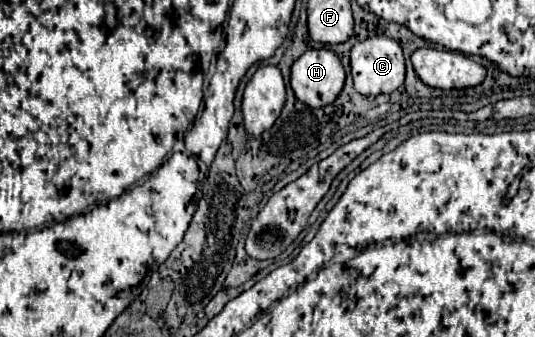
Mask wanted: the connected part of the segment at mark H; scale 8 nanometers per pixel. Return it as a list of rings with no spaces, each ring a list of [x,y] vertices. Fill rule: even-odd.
[[[310,49],[292,65],[290,85],[308,107],[326,107],[340,95],[344,79],[344,67],[334,51]]]

